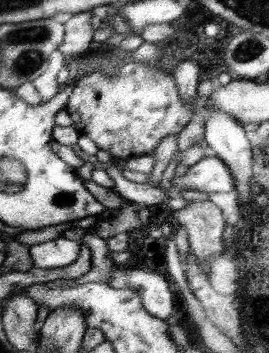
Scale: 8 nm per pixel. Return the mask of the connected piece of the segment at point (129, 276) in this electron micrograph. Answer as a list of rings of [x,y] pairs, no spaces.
[[[140,268],[126,270],[126,272],[116,272],[108,285],[110,288],[118,290],[134,290],[138,292],[140,300],[143,302],[142,308],[156,318],[170,322],[172,312],[174,312],[174,296],[168,288],[168,282],[164,276],[156,272],[144,272]]]

